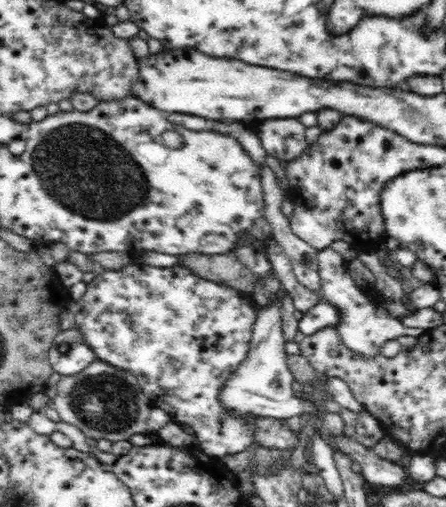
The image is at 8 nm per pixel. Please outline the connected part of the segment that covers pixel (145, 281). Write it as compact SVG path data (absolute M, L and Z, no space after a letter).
M141 262L140 264L127 265L119 271L105 270L102 274L95 276L89 283L86 283L86 292L80 299L81 310L75 315L75 327L83 334L87 345L95 352L97 360L107 362L111 367L125 371L133 375L145 396L150 400L153 408L158 407L165 410L168 419L178 424L186 424L196 435L196 448L205 452L207 456L214 456L215 459L225 457L225 455L233 455L245 451L249 445L254 443L255 436L255 420L257 415L245 415L239 417L234 411L221 408L221 400L219 400L219 392L223 385L227 383L229 377L237 371L237 367L247 357L250 350L250 341L252 331L257 317L257 311L253 309L249 298L245 296L245 292L239 292L228 285L221 283L213 283L208 279L199 277L194 271L175 264L171 267L158 268Z

